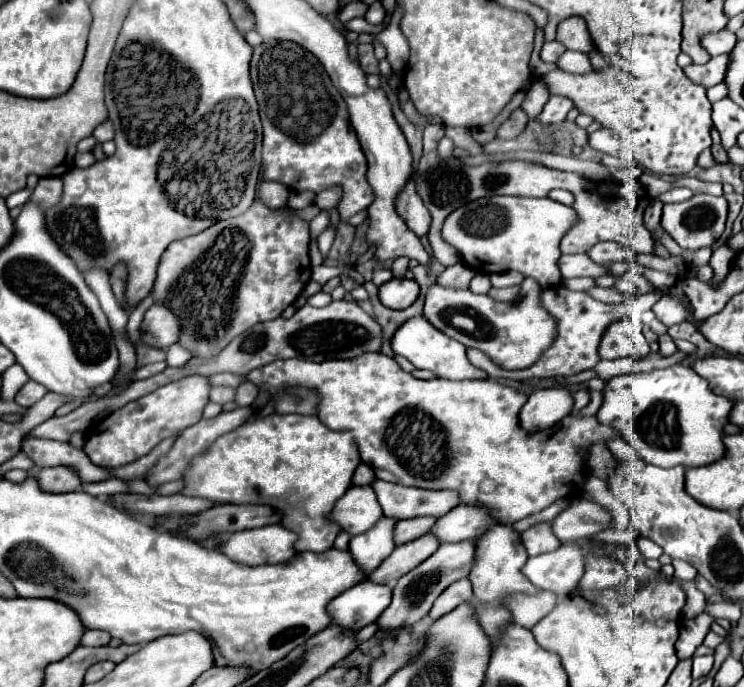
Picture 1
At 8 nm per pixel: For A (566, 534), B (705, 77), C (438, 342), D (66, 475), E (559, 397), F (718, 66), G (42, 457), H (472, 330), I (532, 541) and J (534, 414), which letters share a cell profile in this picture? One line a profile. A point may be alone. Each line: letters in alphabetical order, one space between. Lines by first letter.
A
B F
C
D
E J
G
H
I

